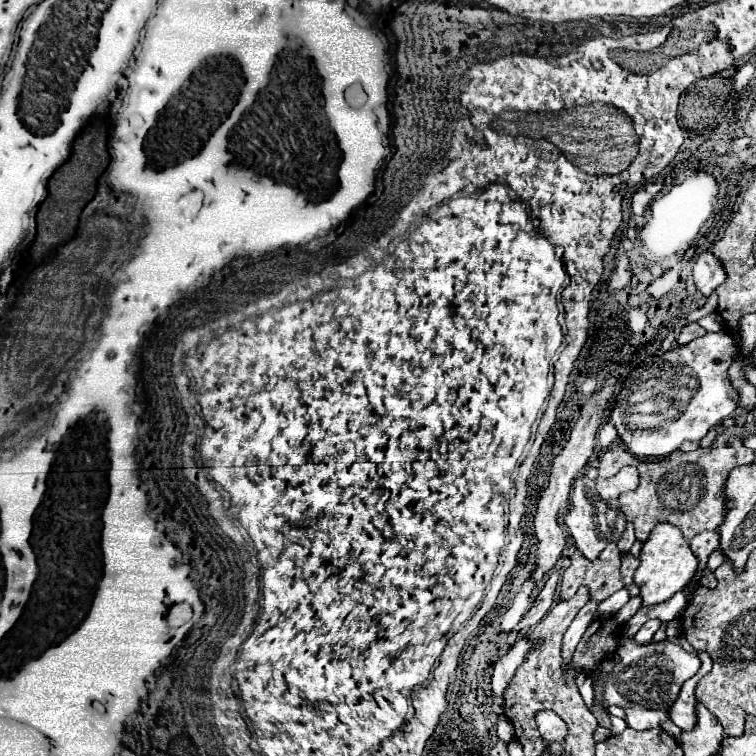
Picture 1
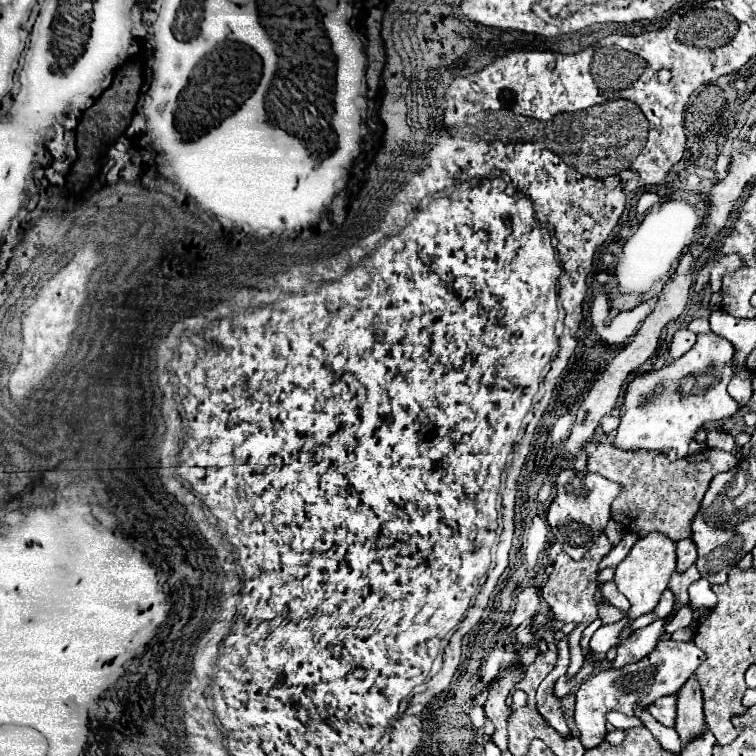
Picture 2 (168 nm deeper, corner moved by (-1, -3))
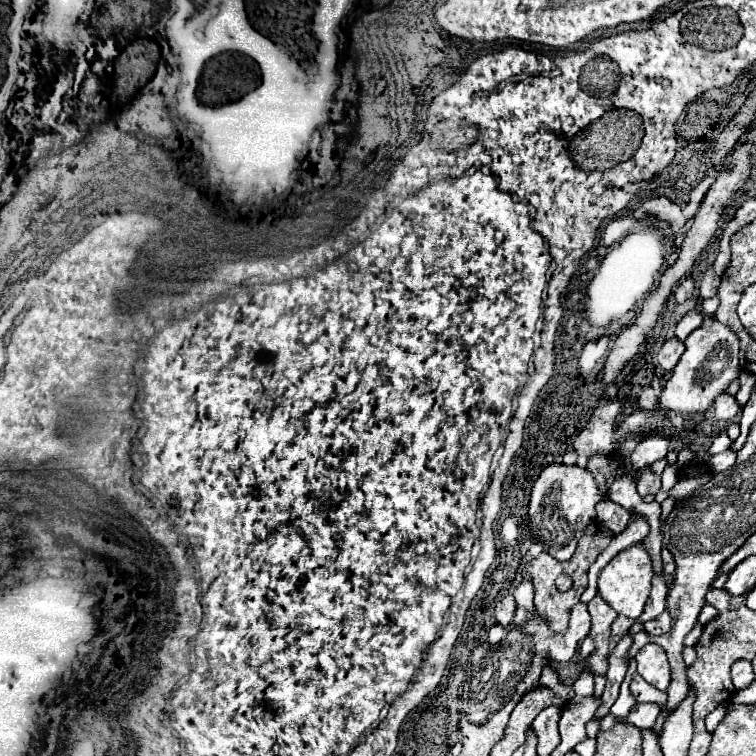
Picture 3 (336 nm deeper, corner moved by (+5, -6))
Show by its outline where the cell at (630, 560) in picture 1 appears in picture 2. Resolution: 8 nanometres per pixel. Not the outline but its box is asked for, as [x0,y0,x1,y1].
[602,581,630,611]

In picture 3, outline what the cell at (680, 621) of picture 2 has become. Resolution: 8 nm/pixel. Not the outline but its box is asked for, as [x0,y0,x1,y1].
[644,610,672,634]

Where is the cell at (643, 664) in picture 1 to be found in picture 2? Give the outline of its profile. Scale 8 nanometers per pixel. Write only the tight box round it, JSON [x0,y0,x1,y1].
[574,639,705,749]

